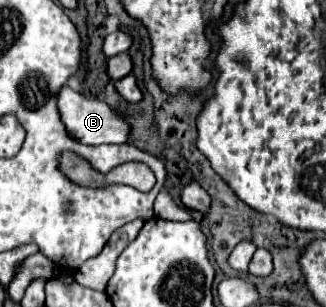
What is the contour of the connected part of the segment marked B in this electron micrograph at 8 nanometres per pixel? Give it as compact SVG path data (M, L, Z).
M62 86L62 90L58 92L58 112L60 118L68 130L68 134L72 138L76 138L82 144L124 144L128 140L128 124L118 116L116 110L112 110L106 102L98 100L98 98L88 98L76 90L72 90L70 86Z

